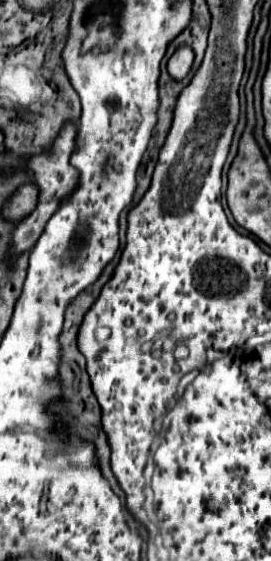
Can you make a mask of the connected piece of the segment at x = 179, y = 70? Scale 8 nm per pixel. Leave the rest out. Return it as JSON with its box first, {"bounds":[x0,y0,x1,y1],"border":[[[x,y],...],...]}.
{"bounds":[167,46,193,80],"border":[[[179,46],[169,58],[167,70],[175,80],[181,80],[183,76],[187,76],[191,64],[193,64],[193,50],[189,46]]]}

